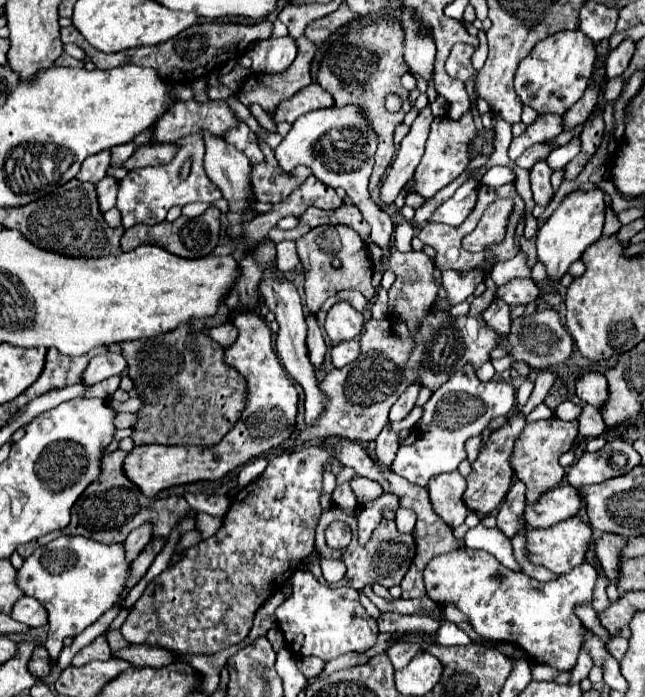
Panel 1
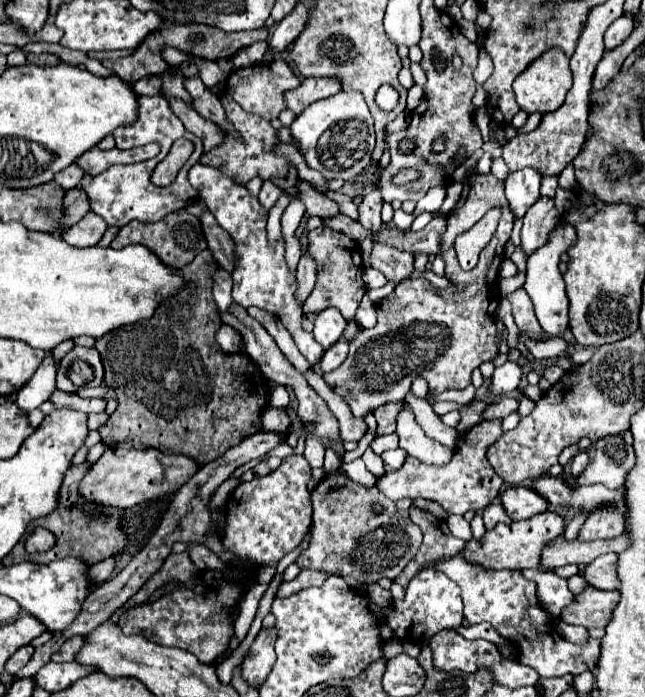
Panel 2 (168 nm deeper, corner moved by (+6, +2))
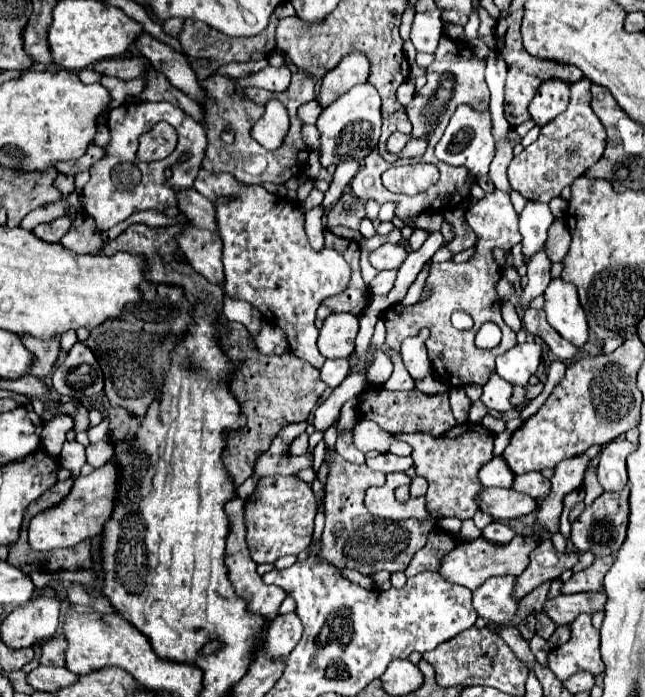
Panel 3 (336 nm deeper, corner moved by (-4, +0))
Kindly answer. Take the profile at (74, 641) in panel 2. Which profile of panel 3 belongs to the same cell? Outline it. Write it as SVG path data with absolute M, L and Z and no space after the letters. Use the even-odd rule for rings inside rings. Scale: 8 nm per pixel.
M55 635L47 641L43 641L43 653L41 653L41 665L65 665L65 649L67 649L67 639L61 635Z

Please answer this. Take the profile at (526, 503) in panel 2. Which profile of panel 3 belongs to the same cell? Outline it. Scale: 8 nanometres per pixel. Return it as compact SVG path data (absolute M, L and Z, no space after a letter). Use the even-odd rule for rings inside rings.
M483 489L483 495L479 495L479 507L499 521L507 521L533 513L537 501L513 489Z

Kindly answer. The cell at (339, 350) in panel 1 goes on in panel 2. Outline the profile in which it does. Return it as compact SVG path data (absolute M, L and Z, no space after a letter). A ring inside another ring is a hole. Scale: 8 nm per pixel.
M339 339L333 347L329 347L329 349L323 353L321 363L319 363L321 373L329 373L329 371L337 369L337 367L345 361L345 357L347 357L347 349L349 349L349 345L347 345L343 339Z

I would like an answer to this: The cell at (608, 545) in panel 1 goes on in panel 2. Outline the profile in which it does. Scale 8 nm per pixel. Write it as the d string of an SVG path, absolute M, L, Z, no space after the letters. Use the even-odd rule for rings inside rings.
M601 507L589 513L587 521L579 531L579 541L593 541L593 539L613 539L625 531L625 517L617 513L613 507Z

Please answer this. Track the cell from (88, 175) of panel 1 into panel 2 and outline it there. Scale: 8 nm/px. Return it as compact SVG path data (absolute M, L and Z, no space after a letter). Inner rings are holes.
M73 163L73 165L69 165L69 167L65 167L61 173L55 173L55 181L67 191L67 189L73 189L73 187L77 187L79 185L79 181L81 181L81 177L83 177L83 171Z

